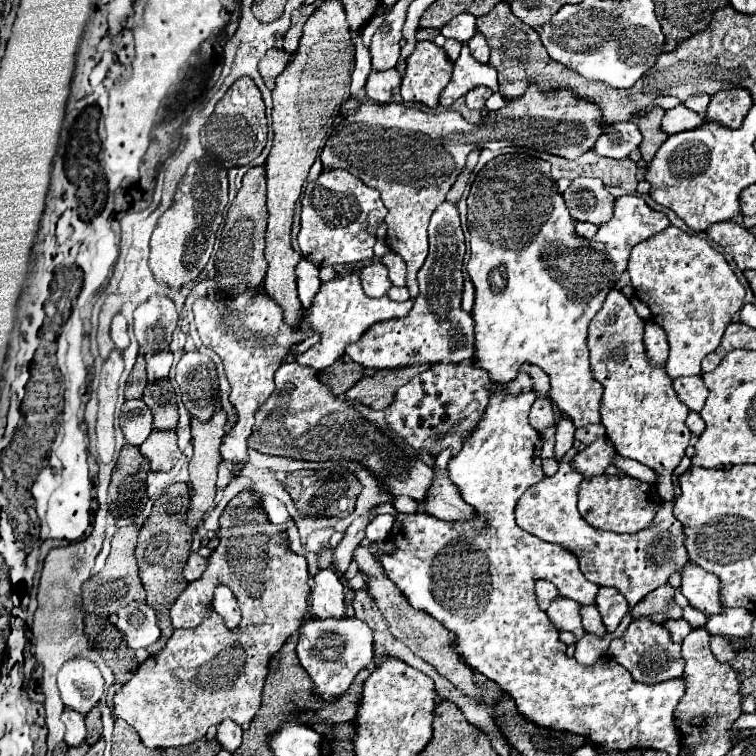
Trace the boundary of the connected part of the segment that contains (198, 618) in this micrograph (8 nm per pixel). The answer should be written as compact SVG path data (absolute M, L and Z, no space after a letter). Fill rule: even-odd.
M243 491L229 501L219 519L221 523L219 547L211 553L203 577L189 583L189 587L177 597L177 601L171 607L173 627L195 627L195 629L175 629L167 645L155 655L151 655L145 663L141 663L139 669L133 673L133 677L113 697L113 715L117 719L127 721L139 733L141 741L147 747L159 749L159 747L187 745L195 739L205 737L207 729L211 725L221 723L223 719L231 719L239 725L251 721L257 709L261 707L261 691L265 685L265 677L269 673L267 665L271 655L281 649L281 645L297 629L301 617L307 611L307 599L311 593L307 561L305 557L295 555L287 547L289 539L285 539L279 533L277 525L271 525L267 521L267 515L257 507L257 497L259 495L253 491ZM217 585L227 585L237 597L243 619L239 629L235 631L229 631L221 623L221 617L217 613L209 611L205 615L205 611L211 609L213 589Z

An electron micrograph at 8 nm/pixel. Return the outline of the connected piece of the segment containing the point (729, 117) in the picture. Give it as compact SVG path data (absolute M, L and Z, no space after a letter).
M729 89L729 91L719 91L711 97L711 103L707 107L707 119L725 123L727 127L739 129L743 119L747 117L751 109L751 93L745 89Z

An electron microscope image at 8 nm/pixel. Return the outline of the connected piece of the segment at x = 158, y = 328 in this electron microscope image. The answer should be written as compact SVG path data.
M163 293L151 295L135 309L133 317L135 317L133 331L145 357L169 349L171 335L173 329L177 327L179 315L175 311L175 303L167 295Z

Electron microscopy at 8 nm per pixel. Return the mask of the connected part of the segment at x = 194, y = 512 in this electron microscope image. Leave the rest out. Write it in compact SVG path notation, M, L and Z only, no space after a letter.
M219 409L213 413L213 417L209 421L199 421L199 419L191 419L191 435L193 435L193 459L189 461L189 473L191 473L191 487L193 487L193 495L191 495L191 505L187 511L187 525L195 531L199 521L205 517L207 509L213 503L215 497L215 479L217 479L217 465L221 463L221 455L219 455L219 445L221 445L221 437L223 437L223 427L225 427L225 413Z

